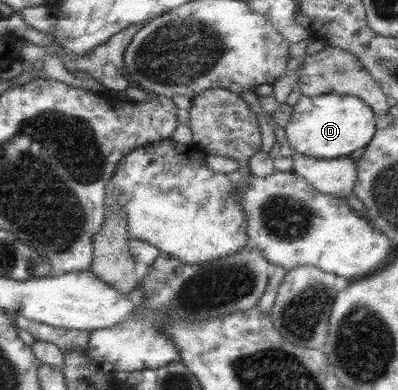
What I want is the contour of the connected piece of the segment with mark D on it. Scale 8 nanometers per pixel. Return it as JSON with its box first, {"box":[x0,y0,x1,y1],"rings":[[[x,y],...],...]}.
{"box":[283,94,376,160],"rings":[[[326,94],[309,97],[301,95],[292,107],[290,122],[283,129],[289,147],[296,153],[315,159],[330,160],[348,157],[355,150],[364,148],[376,134],[376,116],[372,108],[356,96]]]}

